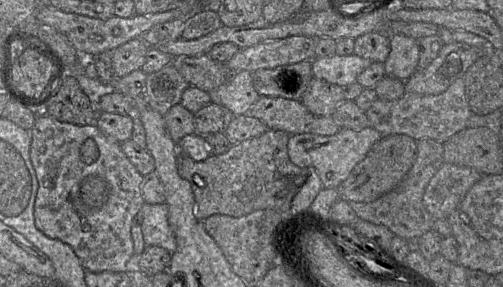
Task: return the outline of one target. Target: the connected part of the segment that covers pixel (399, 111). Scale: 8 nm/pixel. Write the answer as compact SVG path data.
M464 77L456 79L444 92L423 95L411 92L396 100L376 99L366 111L369 125L382 135L404 134L415 140L429 138L445 143L454 134L467 128L472 114L465 92Z

